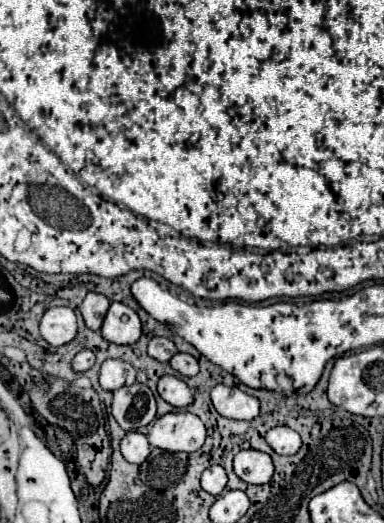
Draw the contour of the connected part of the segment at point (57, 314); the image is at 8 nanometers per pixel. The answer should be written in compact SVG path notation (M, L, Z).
M49 308L41 318L41 336L51 346L63 346L77 336L77 318L71 308Z

